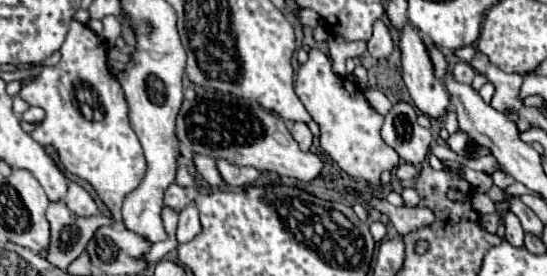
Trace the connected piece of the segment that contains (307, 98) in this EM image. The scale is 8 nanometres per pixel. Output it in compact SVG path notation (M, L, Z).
M310 55L310 59L298 69L296 95L320 127L322 149L350 177L366 181L372 193L382 193L384 183L380 181L380 175L386 169L396 169L400 163L400 157L392 147L388 147L382 141L380 137L382 115L378 115L370 107L360 87L348 81L346 77L334 75L332 61L328 59L328 55Z

